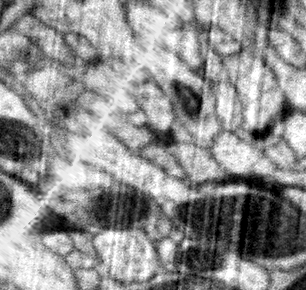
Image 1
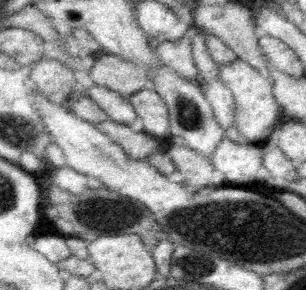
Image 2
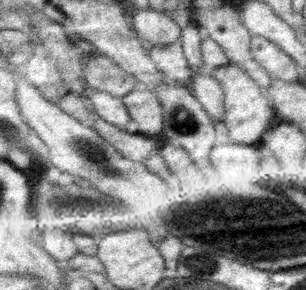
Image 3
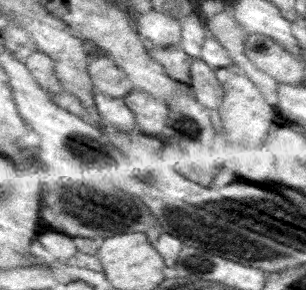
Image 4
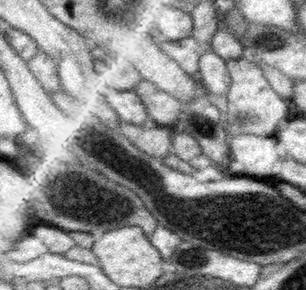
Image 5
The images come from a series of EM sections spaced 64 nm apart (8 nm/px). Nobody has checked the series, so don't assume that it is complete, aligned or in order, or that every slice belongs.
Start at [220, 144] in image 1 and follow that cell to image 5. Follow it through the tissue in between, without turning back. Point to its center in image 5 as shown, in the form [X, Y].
[253, 156]

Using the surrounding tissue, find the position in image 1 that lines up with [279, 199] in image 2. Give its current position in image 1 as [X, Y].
[284, 192]

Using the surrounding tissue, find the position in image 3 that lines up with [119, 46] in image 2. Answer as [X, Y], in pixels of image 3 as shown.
[111, 47]

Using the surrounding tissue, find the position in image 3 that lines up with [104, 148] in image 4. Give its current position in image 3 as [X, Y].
[103, 147]

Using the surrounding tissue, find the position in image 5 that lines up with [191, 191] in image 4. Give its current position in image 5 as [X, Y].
[188, 186]

